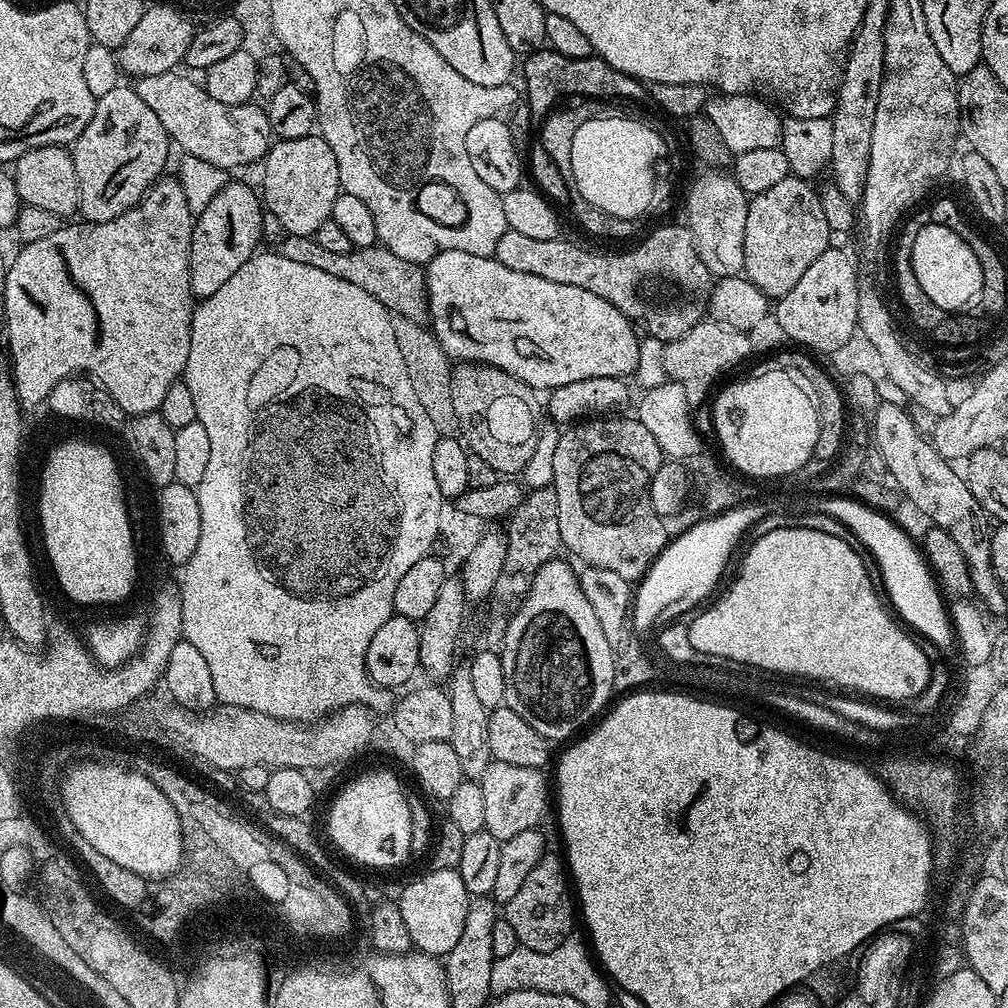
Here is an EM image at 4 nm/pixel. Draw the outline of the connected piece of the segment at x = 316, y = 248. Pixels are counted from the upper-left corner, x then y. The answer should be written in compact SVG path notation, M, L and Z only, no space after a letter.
M286 234L283 241L275 244L274 250L284 258L289 258L306 266L317 267L334 278L340 278L366 291L372 297L382 302L384 308L393 315L410 318L416 322L425 321L428 315L428 284L425 282L425 269L404 258L398 257L385 248L384 245L375 244L370 247L355 248L346 254L331 253L318 245L315 237Z

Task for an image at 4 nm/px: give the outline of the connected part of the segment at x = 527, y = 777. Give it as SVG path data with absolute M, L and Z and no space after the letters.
M493 760L486 766L485 773L478 779L482 788L483 800L486 805L486 820L483 831L494 834L494 838L506 841L514 838L514 834L522 834L522 830L540 828L543 825L544 815L550 808L550 780L544 777L545 773L530 766L510 766L510 762Z

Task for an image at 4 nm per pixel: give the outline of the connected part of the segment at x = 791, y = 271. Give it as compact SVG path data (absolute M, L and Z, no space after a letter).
M789 174L771 190L762 190L762 194L748 201L743 275L769 298L790 294L798 278L818 259L818 254L829 248L833 228L828 222L830 212L824 208L821 193L816 193L811 186L807 179Z

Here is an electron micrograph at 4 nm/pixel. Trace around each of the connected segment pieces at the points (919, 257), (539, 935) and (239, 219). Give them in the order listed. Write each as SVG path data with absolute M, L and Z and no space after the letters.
M930 223L918 230L912 247L912 265L914 278L926 290L926 298L948 314L955 313L959 304L969 305L982 286L982 272L976 264L974 250L957 229L947 229L944 225Z
M552 854L545 856L534 866L533 872L526 877L526 882L510 898L508 904L503 905L502 916L510 922L517 935L519 947L549 952L573 935L572 908L574 912L574 892L570 887L570 876L566 871L566 864Z
M228 182L224 188L218 190L210 204L195 217L192 226L192 241L190 242L190 286L192 295L203 298L217 293L218 289L230 282L230 277L247 262L251 256L255 256L261 247L260 235L264 232L264 220L266 221L266 209L261 197L248 184L233 184Z

